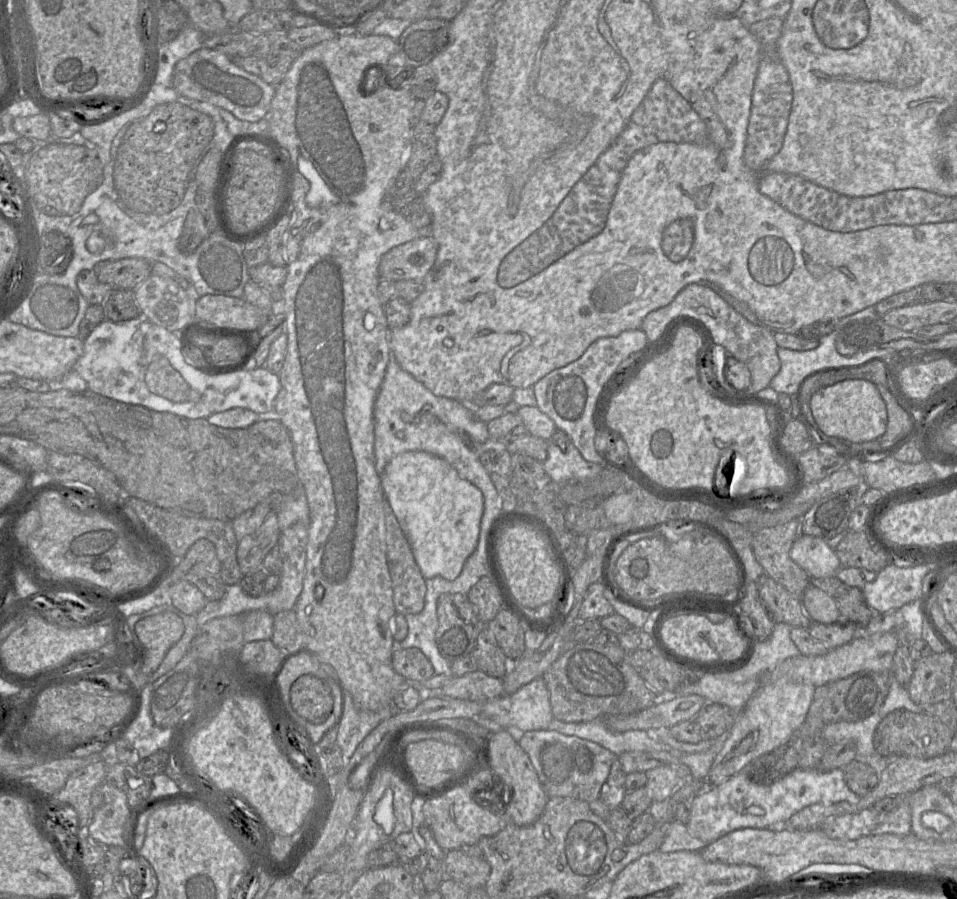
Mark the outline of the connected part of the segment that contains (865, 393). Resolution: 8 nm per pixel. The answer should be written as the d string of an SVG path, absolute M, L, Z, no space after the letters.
M847 379L816 389L809 407L820 430L827 436L863 443L882 436L887 427L887 409L877 387L863 379Z

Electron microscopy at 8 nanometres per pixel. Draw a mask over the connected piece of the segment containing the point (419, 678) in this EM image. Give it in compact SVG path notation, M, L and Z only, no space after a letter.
M396 646L392 653L394 670L412 683L421 683L436 675L430 660L417 648Z

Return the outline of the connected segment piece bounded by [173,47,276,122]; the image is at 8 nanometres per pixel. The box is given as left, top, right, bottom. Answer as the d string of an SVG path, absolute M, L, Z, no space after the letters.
M205 47L196 50L176 64L173 87L185 98L208 102L247 122L257 122L267 116L276 91L276 87L264 82L260 76L246 72L235 65L231 57Z

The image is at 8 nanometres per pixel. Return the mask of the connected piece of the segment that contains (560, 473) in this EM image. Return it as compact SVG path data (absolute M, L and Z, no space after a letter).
M548 442L543 467L555 482L593 479L604 468L598 463L585 460L572 442L565 449Z

